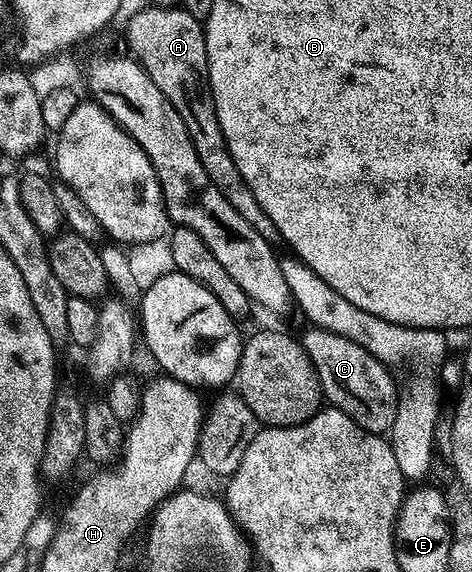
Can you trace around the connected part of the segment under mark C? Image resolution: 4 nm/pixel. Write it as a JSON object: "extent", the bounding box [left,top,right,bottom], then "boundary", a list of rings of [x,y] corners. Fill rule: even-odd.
{"extent":[302,327,401,434],"boundary":[[[309,327],[307,331],[302,336],[302,343],[316,368],[323,399],[331,407],[348,415],[359,428],[377,434],[391,433],[401,394],[397,377],[385,364],[378,362],[374,354],[362,350],[358,342],[350,342],[350,338],[342,338],[342,334],[321,328]]]}

